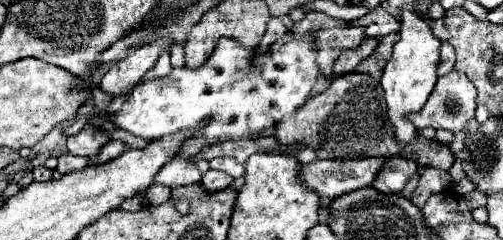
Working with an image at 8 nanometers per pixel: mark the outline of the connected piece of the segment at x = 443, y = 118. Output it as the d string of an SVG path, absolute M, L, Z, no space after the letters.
M450 71L438 77L426 107L418 115L410 115L414 127L434 127L448 129L452 133L460 131L468 119L474 117L476 109L476 87L462 71Z

